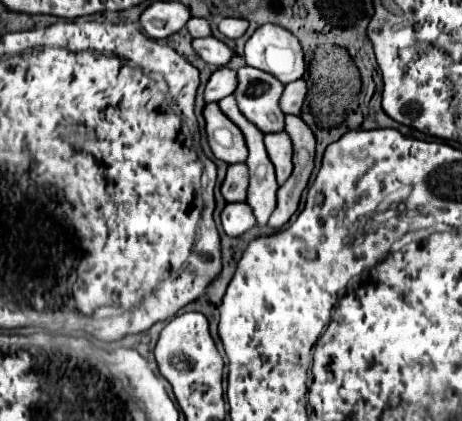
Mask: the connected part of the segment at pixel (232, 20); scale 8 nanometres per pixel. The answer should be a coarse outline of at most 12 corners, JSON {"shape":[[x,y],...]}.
{"shape":[[225,17],[219,31],[229,37],[241,37],[249,27],[247,19]]}

